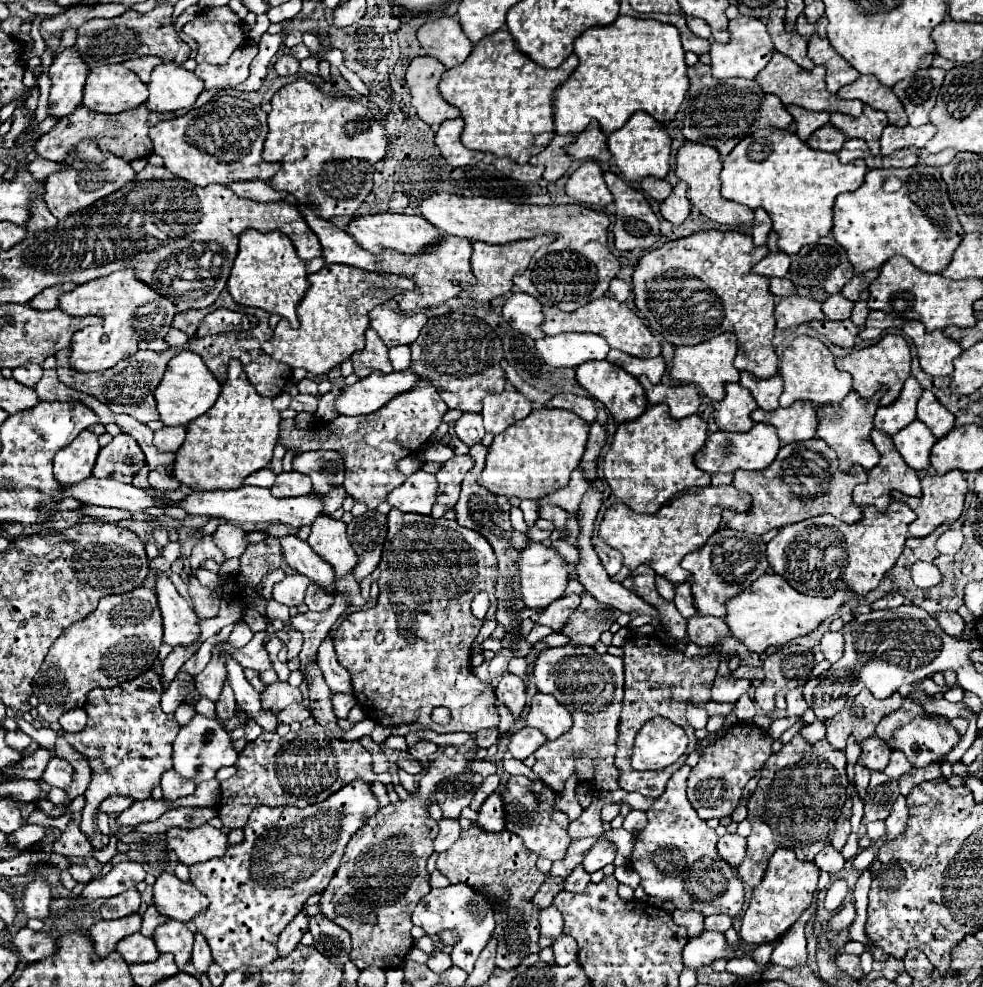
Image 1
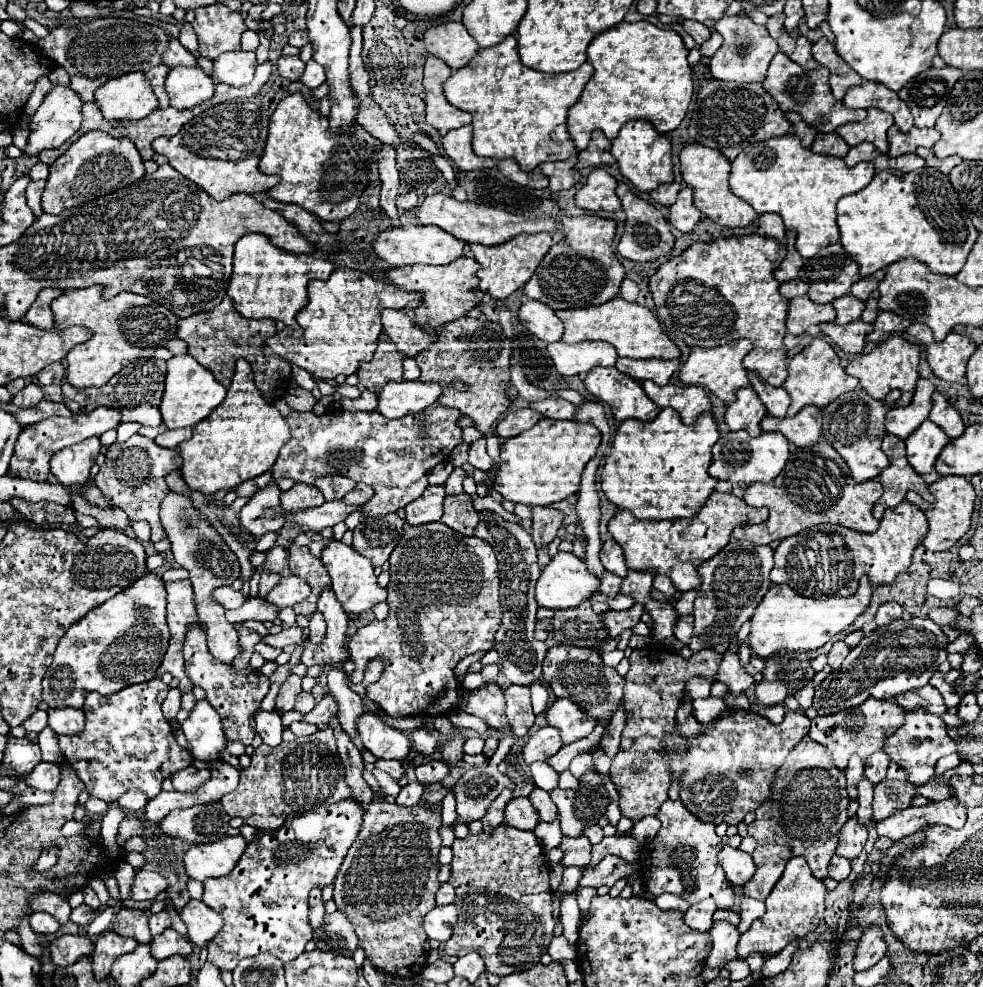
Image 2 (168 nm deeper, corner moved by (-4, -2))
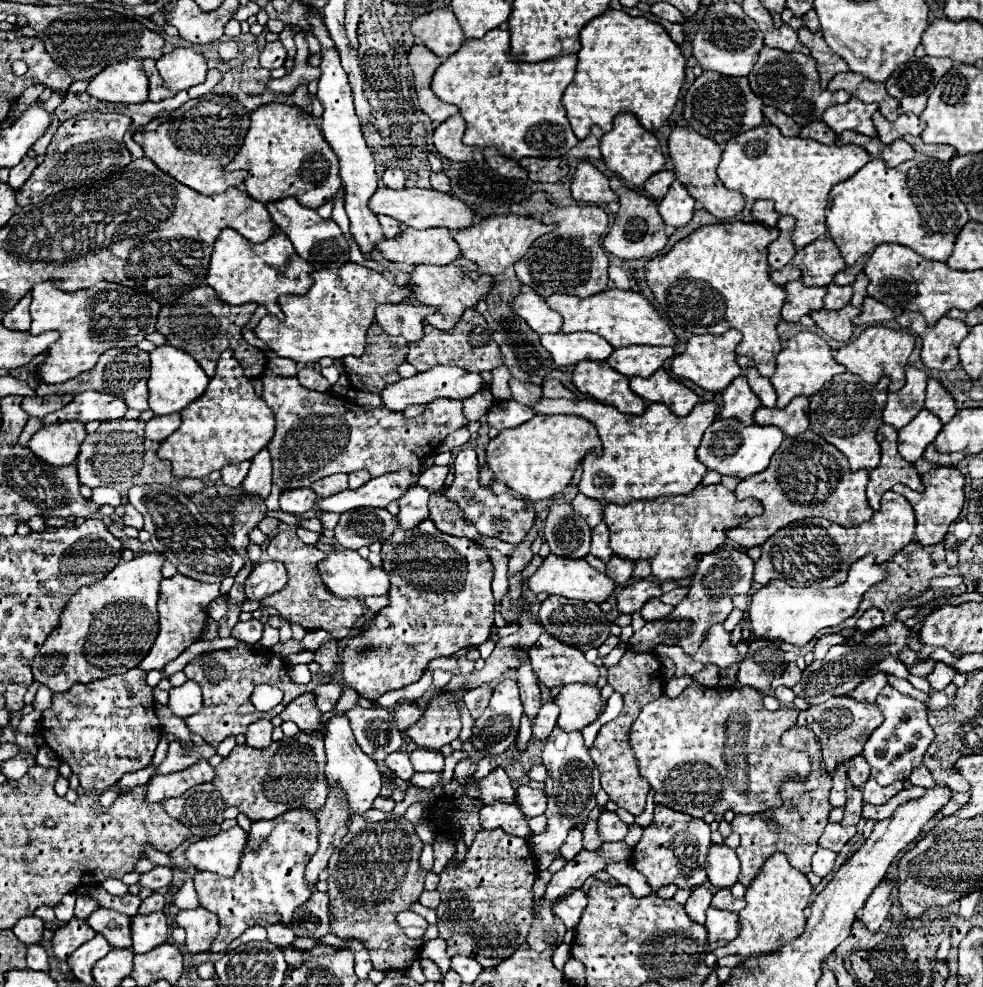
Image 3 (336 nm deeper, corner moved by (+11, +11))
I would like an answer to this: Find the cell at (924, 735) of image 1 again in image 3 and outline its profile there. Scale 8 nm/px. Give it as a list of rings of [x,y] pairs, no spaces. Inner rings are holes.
[[[884,686],[884,690],[878,694],[876,704],[884,714],[884,722],[872,732],[872,736],[864,744],[862,754],[868,760],[868,764],[872,766],[870,776],[878,784],[888,786],[890,782],[896,782],[896,780],[900,780],[900,782],[908,780],[912,770],[922,764],[922,756],[934,740],[934,730],[930,728],[930,724],[926,720],[928,708],[920,700],[900,694],[892,686]]]

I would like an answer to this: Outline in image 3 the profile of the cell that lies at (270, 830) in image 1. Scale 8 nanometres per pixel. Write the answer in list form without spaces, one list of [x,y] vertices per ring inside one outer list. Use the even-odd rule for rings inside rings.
[[[306,808],[290,810],[274,820],[274,828],[268,838],[260,842],[250,852],[242,852],[240,866],[232,878],[214,874],[214,872],[196,872],[194,886],[198,892],[200,906],[208,908],[218,916],[220,930],[216,940],[212,942],[212,952],[226,952],[232,940],[242,936],[246,928],[252,926],[292,926],[294,910],[302,906],[312,888],[304,882],[304,866],[308,858],[318,850],[318,818],[316,812]]]

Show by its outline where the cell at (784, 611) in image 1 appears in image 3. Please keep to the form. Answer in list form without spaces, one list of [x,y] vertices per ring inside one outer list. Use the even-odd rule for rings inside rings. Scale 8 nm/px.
[[[872,554],[856,560],[848,570],[848,580],[834,588],[794,588],[786,584],[784,580],[772,580],[768,586],[762,586],[750,602],[750,630],[756,638],[774,640],[780,638],[784,642],[806,646],[820,630],[832,628],[842,624],[848,616],[852,616],[858,610],[858,604],[864,596],[864,592],[880,582],[884,578],[882,568],[872,562]]]

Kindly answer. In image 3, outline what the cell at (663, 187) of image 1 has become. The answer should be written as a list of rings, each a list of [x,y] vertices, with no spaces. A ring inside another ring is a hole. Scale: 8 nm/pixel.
[[[660,170],[656,174],[652,174],[646,184],[644,184],[644,190],[654,198],[654,200],[660,200],[664,198],[664,194],[668,192],[668,186],[672,184],[674,180],[674,172],[672,170]]]

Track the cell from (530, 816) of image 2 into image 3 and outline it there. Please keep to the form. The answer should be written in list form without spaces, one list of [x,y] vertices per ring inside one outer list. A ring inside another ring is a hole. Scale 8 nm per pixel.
[[[518,786],[516,804],[526,818],[544,814],[546,810],[546,794],[540,790],[532,790],[530,786]]]

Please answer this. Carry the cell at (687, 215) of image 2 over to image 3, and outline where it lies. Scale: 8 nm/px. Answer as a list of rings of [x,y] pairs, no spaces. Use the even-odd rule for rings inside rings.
[[[674,180],[668,194],[658,202],[658,212],[666,224],[680,228],[690,222],[694,212],[694,200],[690,198],[688,190],[678,180]]]

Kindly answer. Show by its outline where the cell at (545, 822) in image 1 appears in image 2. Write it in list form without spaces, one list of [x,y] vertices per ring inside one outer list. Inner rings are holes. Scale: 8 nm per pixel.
[[[563,837],[561,845],[563,849],[563,861],[565,865],[577,865],[577,867],[587,867],[589,861],[591,861],[591,843],[587,837],[577,837],[577,839],[571,839],[571,837]]]

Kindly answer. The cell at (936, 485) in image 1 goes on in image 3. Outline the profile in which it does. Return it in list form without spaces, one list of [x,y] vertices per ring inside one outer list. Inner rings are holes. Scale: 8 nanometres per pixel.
[[[938,466],[922,474],[922,484],[926,486],[924,492],[914,492],[904,484],[896,484],[892,490],[908,498],[908,502],[916,512],[916,540],[922,546],[932,546],[946,536],[948,526],[960,516],[964,504],[964,476],[956,466]]]

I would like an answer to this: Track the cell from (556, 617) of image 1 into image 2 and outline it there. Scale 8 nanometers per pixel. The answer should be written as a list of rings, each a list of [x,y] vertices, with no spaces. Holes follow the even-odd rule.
[[[589,601],[573,609],[555,611],[553,617],[553,637],[565,645],[597,649],[603,641],[609,639],[607,631],[603,629],[603,619],[591,609]]]

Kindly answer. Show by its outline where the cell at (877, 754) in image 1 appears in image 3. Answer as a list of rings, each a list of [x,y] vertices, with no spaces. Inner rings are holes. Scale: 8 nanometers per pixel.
[[[858,754],[856,758],[850,758],[850,760],[846,760],[844,764],[846,764],[846,770],[848,770],[850,782],[852,782],[854,786],[862,788],[864,782],[868,780],[868,776],[870,776],[870,766],[868,766],[866,758],[864,758],[862,754]]]

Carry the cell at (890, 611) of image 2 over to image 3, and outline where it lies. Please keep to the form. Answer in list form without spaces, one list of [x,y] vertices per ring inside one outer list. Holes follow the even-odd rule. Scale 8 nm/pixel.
[[[868,608],[860,618],[858,618],[858,624],[856,624],[856,628],[860,630],[860,632],[868,632],[868,630],[872,630],[872,628],[876,628],[876,626],[882,626],[884,624],[884,614],[880,614],[882,610],[878,610],[878,608]]]

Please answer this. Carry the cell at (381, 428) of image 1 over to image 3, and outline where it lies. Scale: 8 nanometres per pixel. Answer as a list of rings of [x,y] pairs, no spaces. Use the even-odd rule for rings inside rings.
[[[270,370],[264,372],[264,402],[272,408],[276,416],[276,434],[268,444],[268,452],[272,456],[272,482],[280,486],[280,490],[310,486],[316,478],[324,478],[336,472],[356,472],[368,470],[372,478],[382,476],[386,472],[408,470],[412,476],[418,476],[422,470],[422,458],[434,454],[442,440],[464,426],[468,420],[462,414],[462,402],[452,398],[436,398],[426,410],[416,418],[404,418],[402,412],[392,412],[386,408],[370,408],[350,402],[346,398],[338,398],[330,392],[312,392],[300,386],[298,378],[282,378],[272,374]]]

